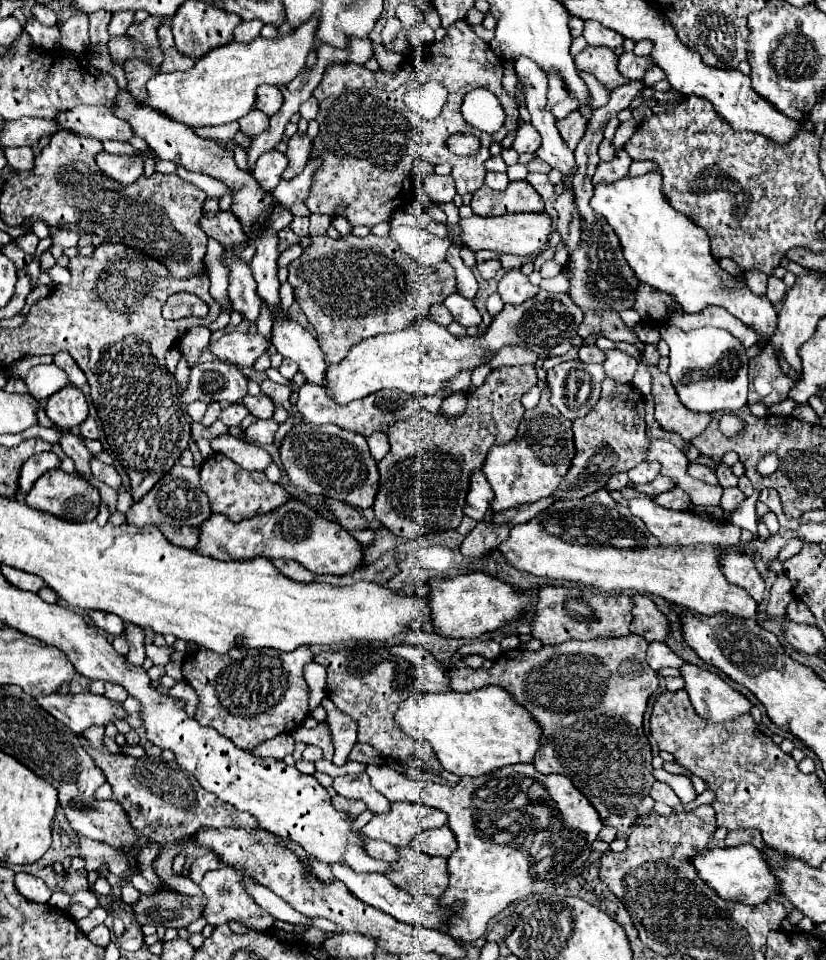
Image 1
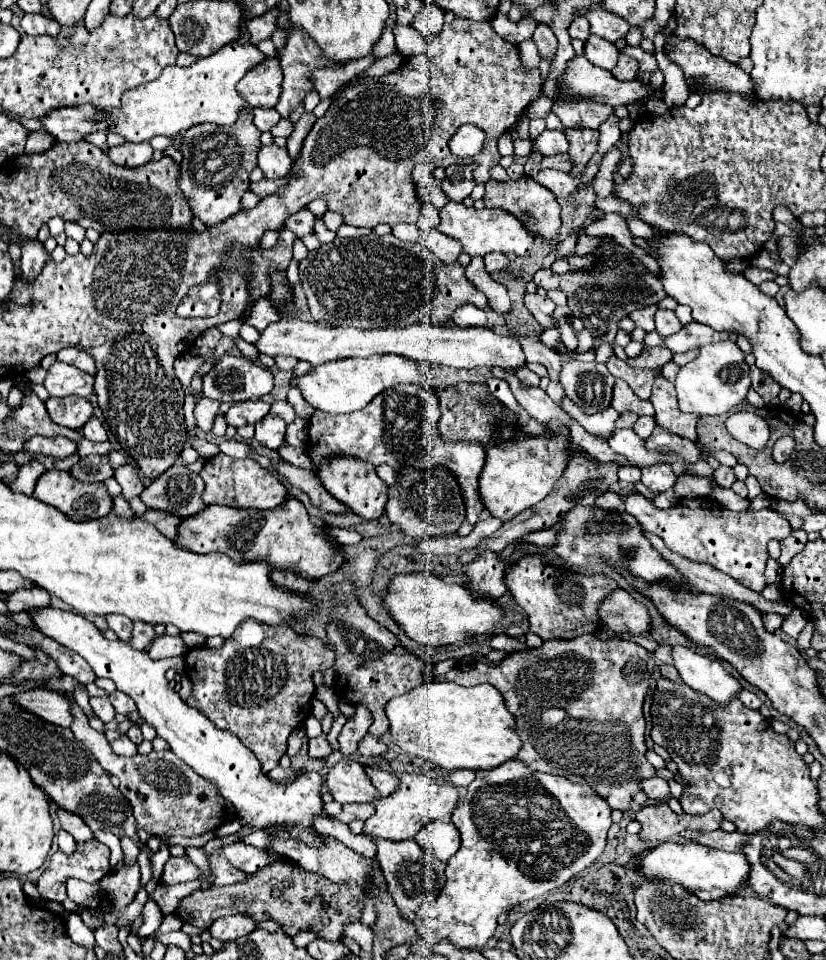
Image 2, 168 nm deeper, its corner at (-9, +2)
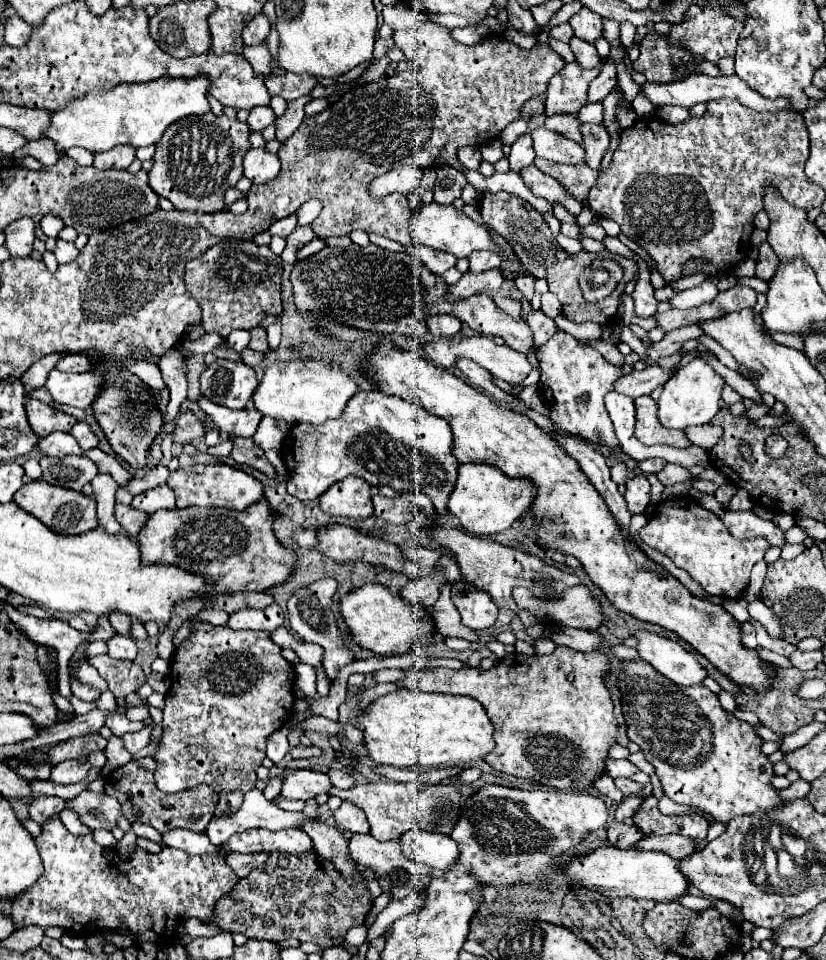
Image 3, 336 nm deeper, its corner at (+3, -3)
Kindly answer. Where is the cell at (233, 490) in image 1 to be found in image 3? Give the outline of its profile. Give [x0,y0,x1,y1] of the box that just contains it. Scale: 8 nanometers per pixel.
[168,463,264,509]

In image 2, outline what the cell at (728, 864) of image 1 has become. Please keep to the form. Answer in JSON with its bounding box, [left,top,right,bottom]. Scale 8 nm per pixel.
[640,842,750,900]

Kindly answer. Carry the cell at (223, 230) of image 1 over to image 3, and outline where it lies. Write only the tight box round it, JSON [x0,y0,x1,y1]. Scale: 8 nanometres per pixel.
[148,107,250,211]

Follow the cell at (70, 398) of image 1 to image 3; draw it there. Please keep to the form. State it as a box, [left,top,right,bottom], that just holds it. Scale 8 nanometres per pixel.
[26,399,76,439]

